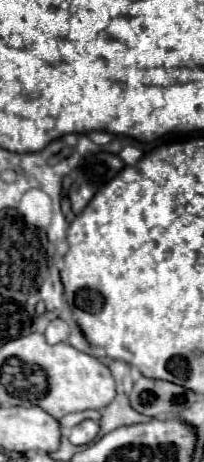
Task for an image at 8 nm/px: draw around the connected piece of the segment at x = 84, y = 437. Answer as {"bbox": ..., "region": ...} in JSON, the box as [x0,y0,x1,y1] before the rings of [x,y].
{"bbox":[69,420,99,446],"region":[[[83,420],[81,424],[77,424],[77,426],[71,428],[69,440],[71,440],[71,444],[77,444],[77,446],[91,444],[97,438],[97,432],[99,432],[99,422],[95,422],[95,420]]]}

